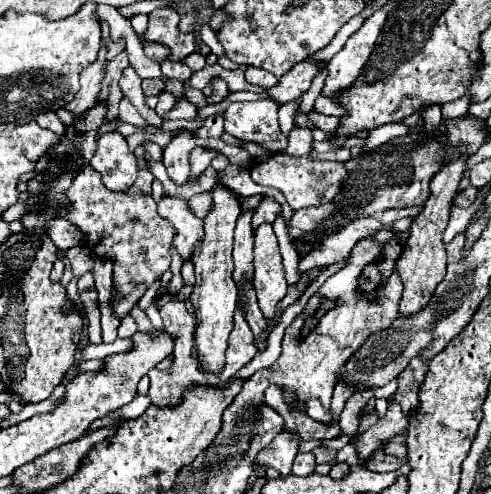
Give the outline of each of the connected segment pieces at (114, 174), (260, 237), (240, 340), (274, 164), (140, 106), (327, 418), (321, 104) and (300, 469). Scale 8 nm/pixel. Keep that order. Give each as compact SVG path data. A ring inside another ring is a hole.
M107 132L99 138L91 168L101 174L109 190L127 190L135 182L137 162L121 132Z
M261 224L255 230L255 250L253 250L253 286L257 292L257 302L265 318L279 318L275 314L275 304L287 292L285 268L281 262L277 238L271 224Z
M237 310L235 314L235 326L233 326L233 334L229 336L229 346L227 346L227 360L225 366L219 374L221 382L227 382L231 376L237 374L237 370L241 366L245 366L253 356L257 354L257 344L253 338L253 332L249 328L249 324L245 322L241 310Z
M273 156L267 162L255 164L251 168L251 178L255 184L261 186L273 186L277 190L283 192L287 204L293 210L299 208L307 208L307 206L319 206L319 204L327 204L335 198L335 194L341 188L341 182L345 178L345 168L341 162L319 162L319 160L311 160L311 158L293 158L293 156Z
M127 66L127 68L123 70L123 76L121 76L119 86L121 86L123 94L129 98L129 102L131 102L131 104L137 108L137 112L143 116L143 120L149 122L151 126L157 126L157 128L159 128L163 120L161 120L161 116L157 116L155 110L151 110L151 108L147 106L145 94L143 94L143 90L141 90L141 76L135 72L135 68Z
M309 400L309 408L307 408L309 416L317 422L323 422L323 424L329 424L331 422L331 412L323 412L323 406L319 400Z
M319 96L319 98L315 100L315 112L331 114L331 116L341 116L343 106L335 106L333 100L329 100L329 98L325 98L325 96Z
M307 452L307 454L297 454L297 456L295 456L293 474L309 476L313 470L315 470L315 460L313 460L313 454L311 454L311 452Z

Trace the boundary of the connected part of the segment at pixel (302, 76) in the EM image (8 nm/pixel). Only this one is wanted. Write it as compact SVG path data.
M303 60L303 62L295 64L287 74L283 74L279 78L279 82L273 88L269 88L265 94L275 102L285 104L309 90L311 80L317 74L317 70L319 70L319 64L311 64L311 62Z

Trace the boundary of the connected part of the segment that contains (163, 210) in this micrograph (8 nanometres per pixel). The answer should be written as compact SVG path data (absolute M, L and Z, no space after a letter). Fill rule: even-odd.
M163 194L157 202L157 214L167 218L175 226L175 248L183 258L191 258L195 244L201 240L203 234L203 220L189 210L189 202L183 198L173 198L169 194Z

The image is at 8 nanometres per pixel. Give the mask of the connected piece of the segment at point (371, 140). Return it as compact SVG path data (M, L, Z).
M397 122L397 124L383 124L383 126L379 126L379 128L375 128L375 130L369 132L367 146L363 148L363 152L365 152L365 150L373 150L373 148L377 148L377 146L389 142L391 138L405 136L408 133L409 128L406 127L405 124L401 124L401 122Z

